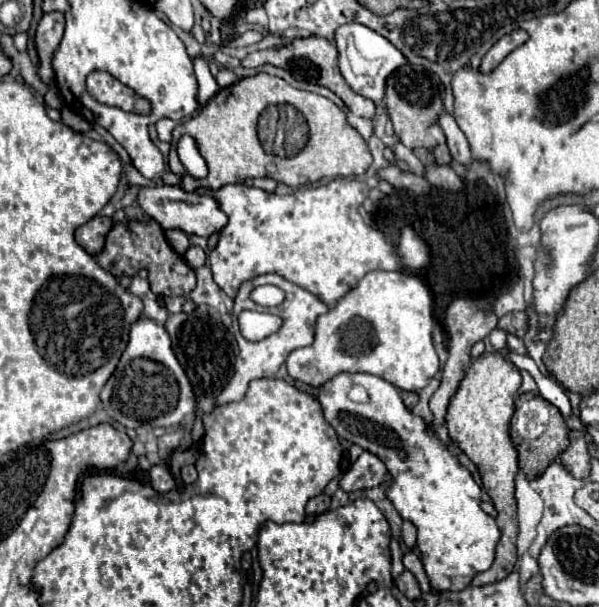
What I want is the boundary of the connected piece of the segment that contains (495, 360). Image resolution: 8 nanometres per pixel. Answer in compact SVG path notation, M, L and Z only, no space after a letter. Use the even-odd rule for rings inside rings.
M505 350L483 354L473 362L461 380L459 390L449 402L447 410L447 432L451 442L455 442L479 468L483 486L497 510L497 526L501 530L501 540L497 544L497 558L493 566L473 578L473 586L485 586L507 578L517 562L517 504L515 504L515 472L517 452L509 438L509 420L513 414L513 392L517 392L521 384L519 370L505 360Z

